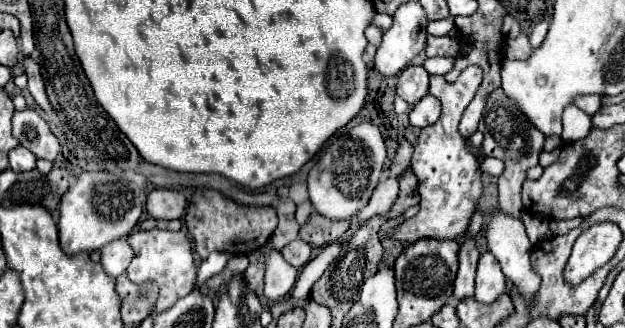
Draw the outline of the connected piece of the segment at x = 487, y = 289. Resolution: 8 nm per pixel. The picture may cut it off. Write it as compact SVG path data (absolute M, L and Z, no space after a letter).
M482 253L476 275L476 301L490 305L506 291L506 277L492 253Z

